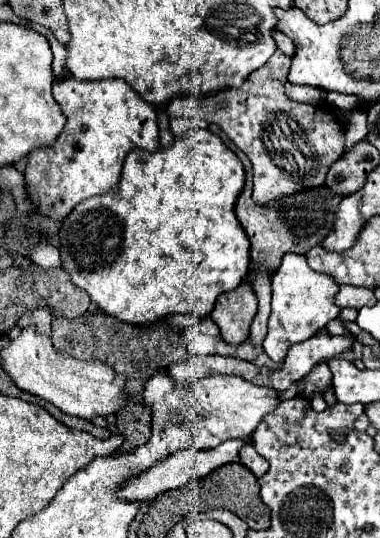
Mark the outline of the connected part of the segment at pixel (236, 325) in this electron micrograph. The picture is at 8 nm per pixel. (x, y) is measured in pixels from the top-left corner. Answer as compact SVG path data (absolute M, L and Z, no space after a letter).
M242 283L234 291L218 297L210 317L220 327L224 343L240 345L250 335L250 323L256 311L258 311L256 295L248 283Z

